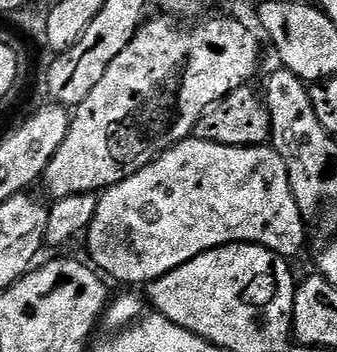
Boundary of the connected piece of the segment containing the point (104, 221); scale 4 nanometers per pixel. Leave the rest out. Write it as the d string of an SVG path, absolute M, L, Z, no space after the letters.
M189 138L142 166L138 174L99 193L98 210L86 239L91 263L105 277L113 276L128 284L124 286L147 286L162 274L170 274L170 270L198 258L198 254L224 244L261 244L280 256L293 258L304 248L304 223L306 217L290 190L286 162L275 148L235 148Z

